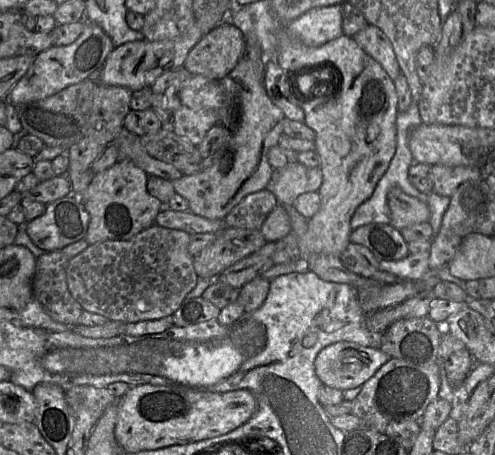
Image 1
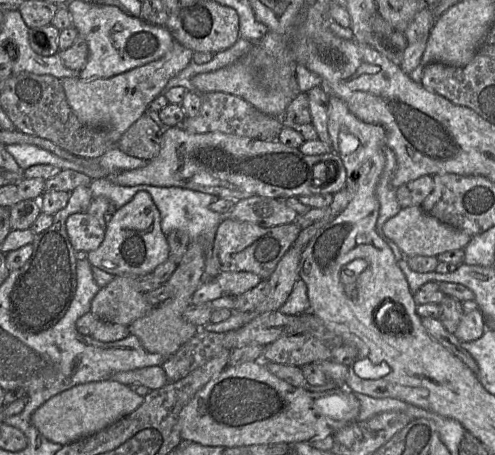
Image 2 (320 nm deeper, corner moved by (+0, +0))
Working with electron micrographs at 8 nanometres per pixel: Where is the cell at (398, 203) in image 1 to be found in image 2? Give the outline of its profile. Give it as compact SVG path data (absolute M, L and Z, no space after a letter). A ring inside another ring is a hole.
M421 206L402 208L397 215L388 219L383 226L384 234L393 240L408 256L437 256L443 252L464 249L471 235L445 224L426 213Z

